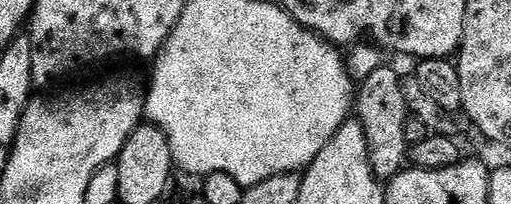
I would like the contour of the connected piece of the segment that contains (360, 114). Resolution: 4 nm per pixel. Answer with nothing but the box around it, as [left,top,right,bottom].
[353,65,409,181]

